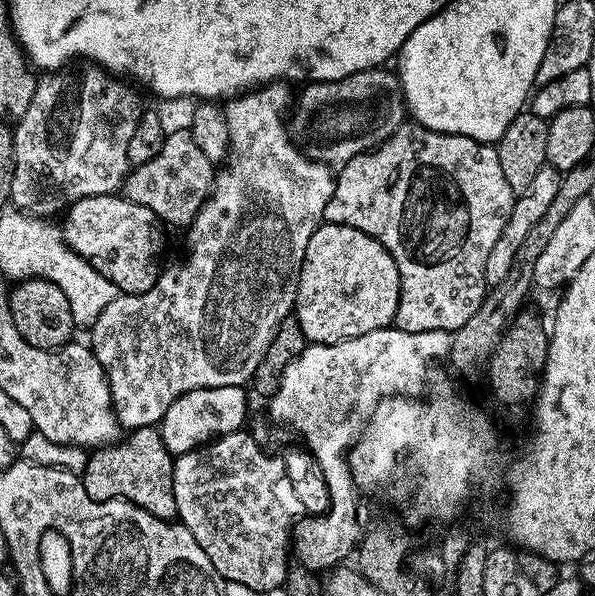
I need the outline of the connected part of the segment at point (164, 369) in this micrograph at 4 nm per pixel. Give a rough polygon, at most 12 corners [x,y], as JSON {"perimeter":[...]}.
{"perimeter":[[283,82],[226,101],[187,257],[89,329],[124,429],[246,385],[335,176]]}

